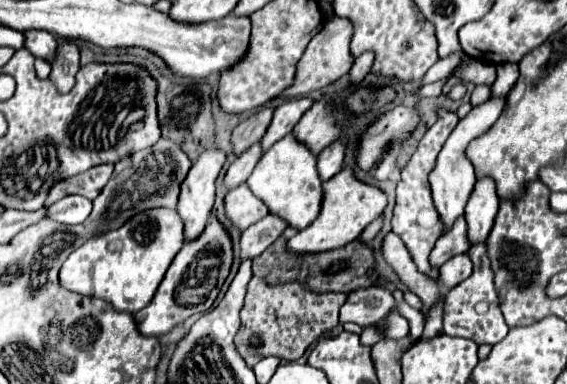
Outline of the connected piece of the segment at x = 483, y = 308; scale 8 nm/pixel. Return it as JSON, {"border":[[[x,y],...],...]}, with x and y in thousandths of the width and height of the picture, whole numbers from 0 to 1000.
{"border":[[[854,635],[832,641],[825,651],[825,667],[836,688],[836,708],[829,724],[811,734],[804,750],[797,750],[783,771],[783,870],[790,875],[811,875],[836,885],[840,896],[875,896],[896,870],[896,849],[889,839],[889,823],[878,797],[878,766],[871,755],[871,714],[864,703],[864,682],[854,651]]]}

